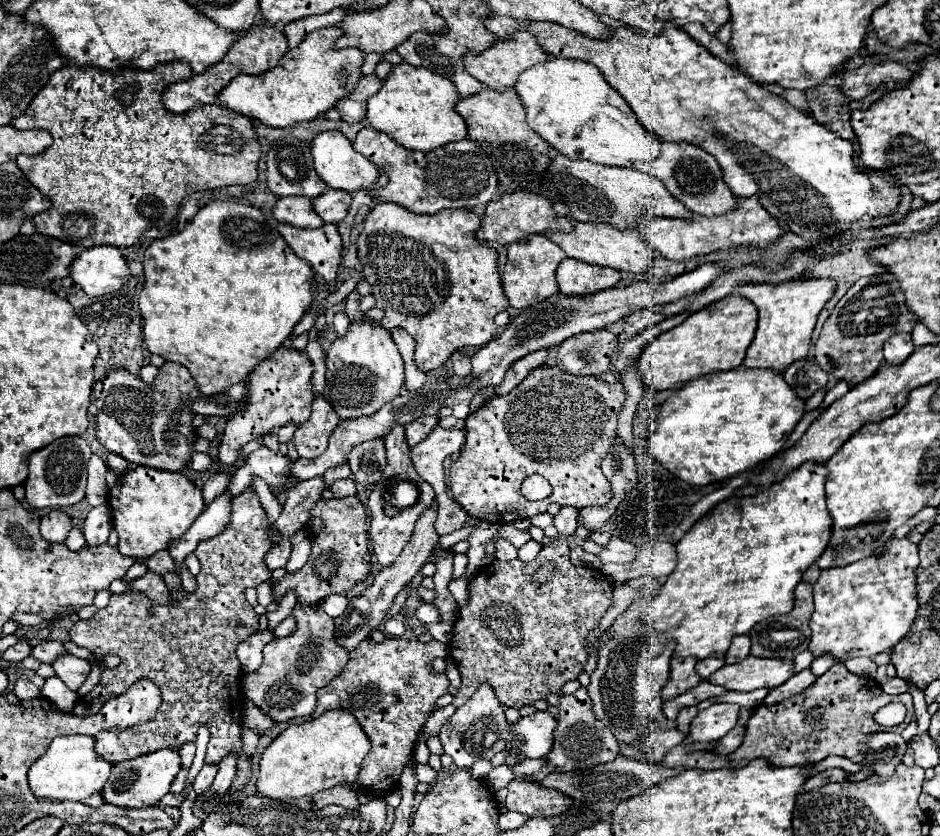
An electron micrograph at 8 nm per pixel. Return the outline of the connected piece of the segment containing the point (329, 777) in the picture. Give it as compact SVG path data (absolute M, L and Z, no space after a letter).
M326 711L320 719L292 723L260 755L256 791L260 795L284 801L314 795L334 785L354 783L368 751L368 737L358 721L354 721L354 717L346 711Z

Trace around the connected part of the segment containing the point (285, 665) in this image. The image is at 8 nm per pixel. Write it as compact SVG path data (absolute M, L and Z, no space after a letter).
M296 605L292 617L298 627L290 637L272 639L264 647L262 665L246 675L246 697L262 709L272 721L290 721L294 717L312 715L316 707L316 691L326 687L346 665L348 649L336 643L334 619L330 619L320 605Z

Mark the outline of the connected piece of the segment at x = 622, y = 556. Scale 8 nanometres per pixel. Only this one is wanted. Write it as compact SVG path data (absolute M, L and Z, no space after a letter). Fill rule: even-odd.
M612 537L608 545L602 547L602 551L598 553L602 563L630 563L636 557L636 547L628 541L622 541L618 537Z

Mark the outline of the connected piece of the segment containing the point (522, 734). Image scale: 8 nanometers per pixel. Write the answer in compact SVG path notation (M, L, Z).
M536 711L530 717L522 717L514 725L514 745L526 753L528 759L540 759L552 747L554 727L556 719L548 711Z

